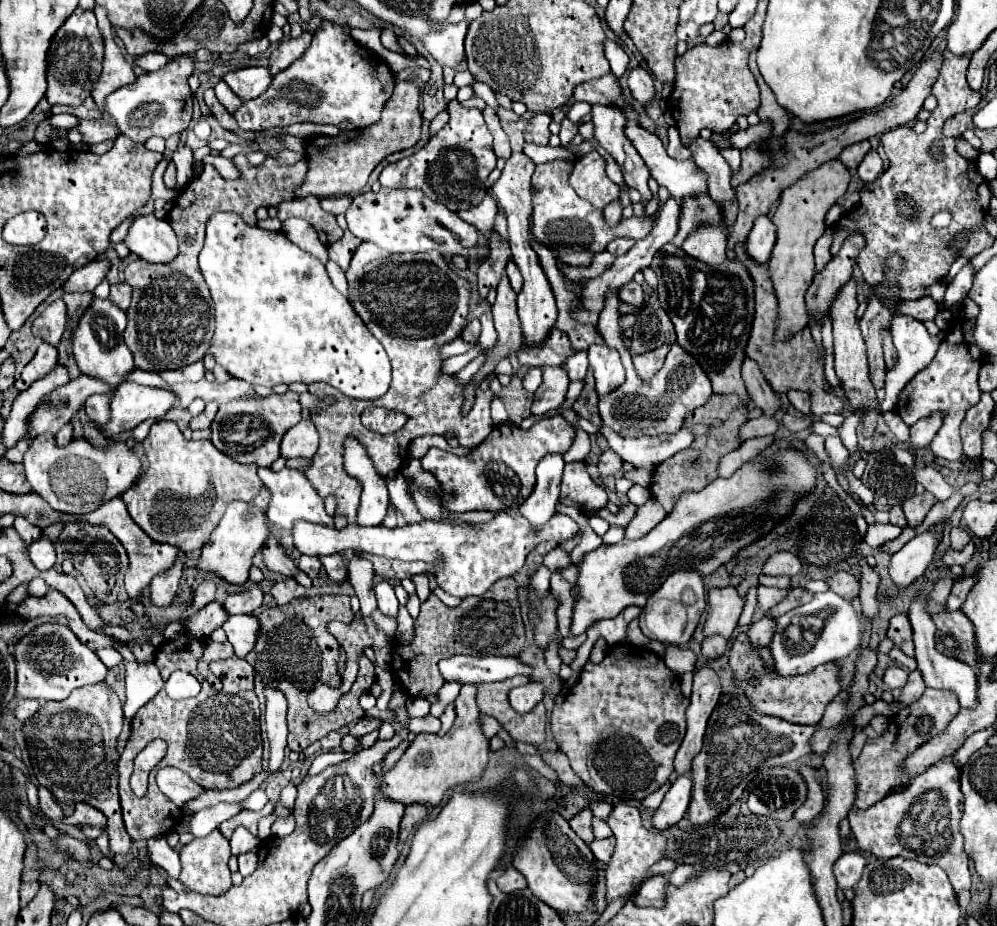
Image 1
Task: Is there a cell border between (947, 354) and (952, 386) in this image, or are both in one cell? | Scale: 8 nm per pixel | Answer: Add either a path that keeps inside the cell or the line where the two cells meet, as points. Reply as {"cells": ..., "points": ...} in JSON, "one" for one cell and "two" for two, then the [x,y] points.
{"cells":"one","points":[[954,370]]}

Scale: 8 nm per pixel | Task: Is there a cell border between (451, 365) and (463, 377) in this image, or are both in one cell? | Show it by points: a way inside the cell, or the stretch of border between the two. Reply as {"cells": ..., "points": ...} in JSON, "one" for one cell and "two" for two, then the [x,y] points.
{"cells":"two","points":[[455,374],[462,370],[473,359],[475,359],[481,352]]}

